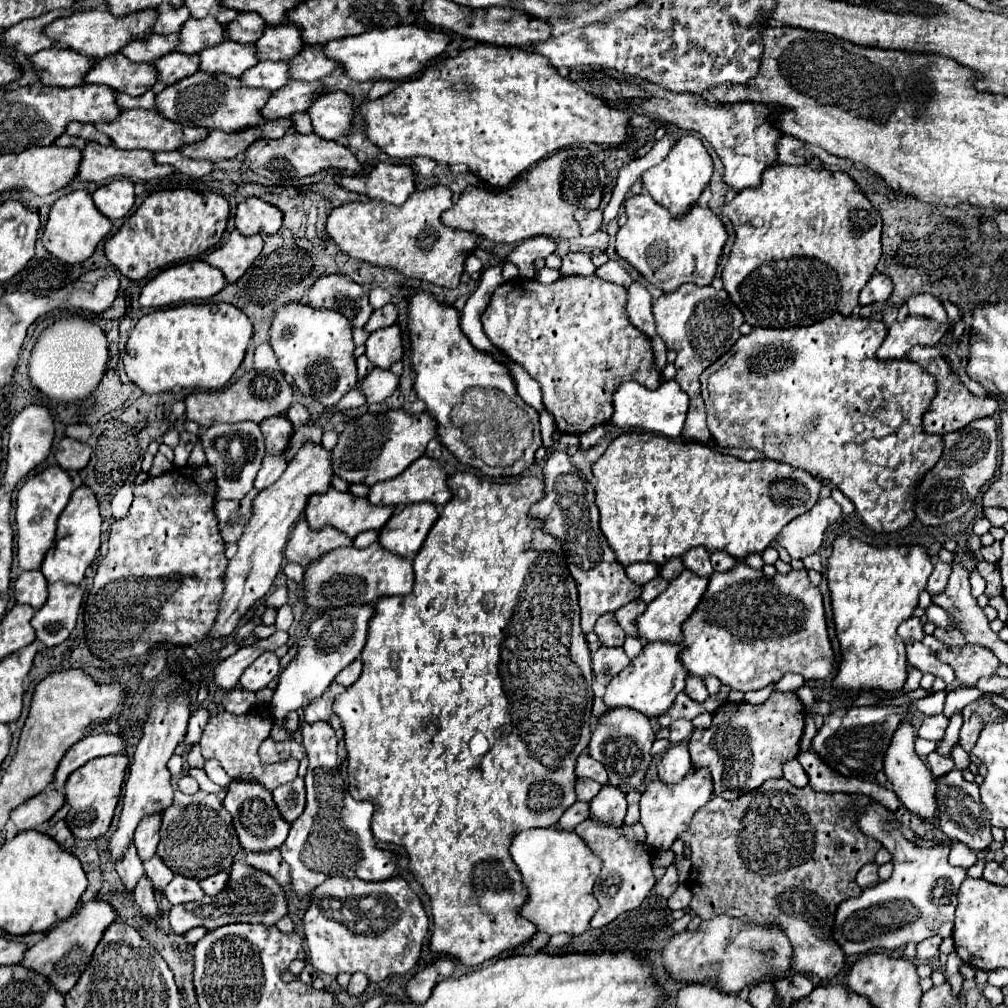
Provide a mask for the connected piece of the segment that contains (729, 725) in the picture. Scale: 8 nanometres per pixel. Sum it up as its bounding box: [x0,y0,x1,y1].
[687,691,805,801]

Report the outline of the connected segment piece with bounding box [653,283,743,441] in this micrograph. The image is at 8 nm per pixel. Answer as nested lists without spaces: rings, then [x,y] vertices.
[[[685,283],[677,287],[673,293],[663,293],[653,303],[653,315],[655,315],[659,337],[665,341],[667,349],[673,349],[677,353],[675,379],[681,385],[681,389],[691,397],[683,435],[705,441],[711,437],[711,433],[705,425],[705,407],[703,407],[701,389],[699,389],[699,375],[711,363],[715,363],[721,355],[725,355],[727,349],[731,349],[735,341],[741,337],[739,327],[743,323],[743,313],[733,305],[725,289],[717,291],[711,285],[699,287],[699,285]]]

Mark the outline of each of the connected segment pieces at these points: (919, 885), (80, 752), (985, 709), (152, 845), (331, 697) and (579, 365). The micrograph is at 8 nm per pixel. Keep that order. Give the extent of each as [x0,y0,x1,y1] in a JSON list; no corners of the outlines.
[[833,799,967,955],[49,733,125,789],[959,697,1007,753],[135,815,161,861],[305,683,343,723],[481,275,661,435]]

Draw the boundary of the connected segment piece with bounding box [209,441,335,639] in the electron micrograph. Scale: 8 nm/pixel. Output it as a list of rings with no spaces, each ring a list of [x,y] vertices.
[[[305,441],[297,455],[289,461],[279,481],[259,491],[259,495],[253,499],[253,517],[237,543],[237,555],[229,561],[225,571],[225,595],[221,599],[219,615],[213,629],[209,631],[209,637],[219,639],[231,635],[237,627],[237,621],[269,593],[273,579],[281,569],[283,549],[289,541],[289,533],[303,515],[307,499],[315,493],[325,493],[331,487],[333,475],[333,451],[313,441]]]

